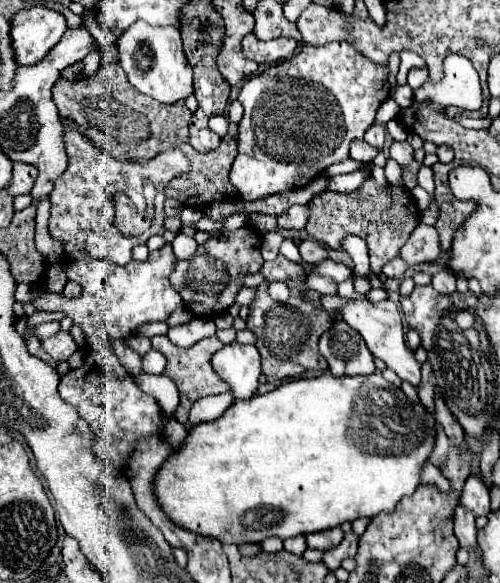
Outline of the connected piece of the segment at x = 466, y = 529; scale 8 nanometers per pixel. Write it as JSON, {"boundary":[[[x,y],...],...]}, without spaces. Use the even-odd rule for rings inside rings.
{"boundary":[[[460,505],[454,511],[454,533],[456,533],[456,537],[458,537],[458,541],[460,541],[462,547],[466,547],[470,551],[476,547],[474,517],[466,509],[460,509]]]}

